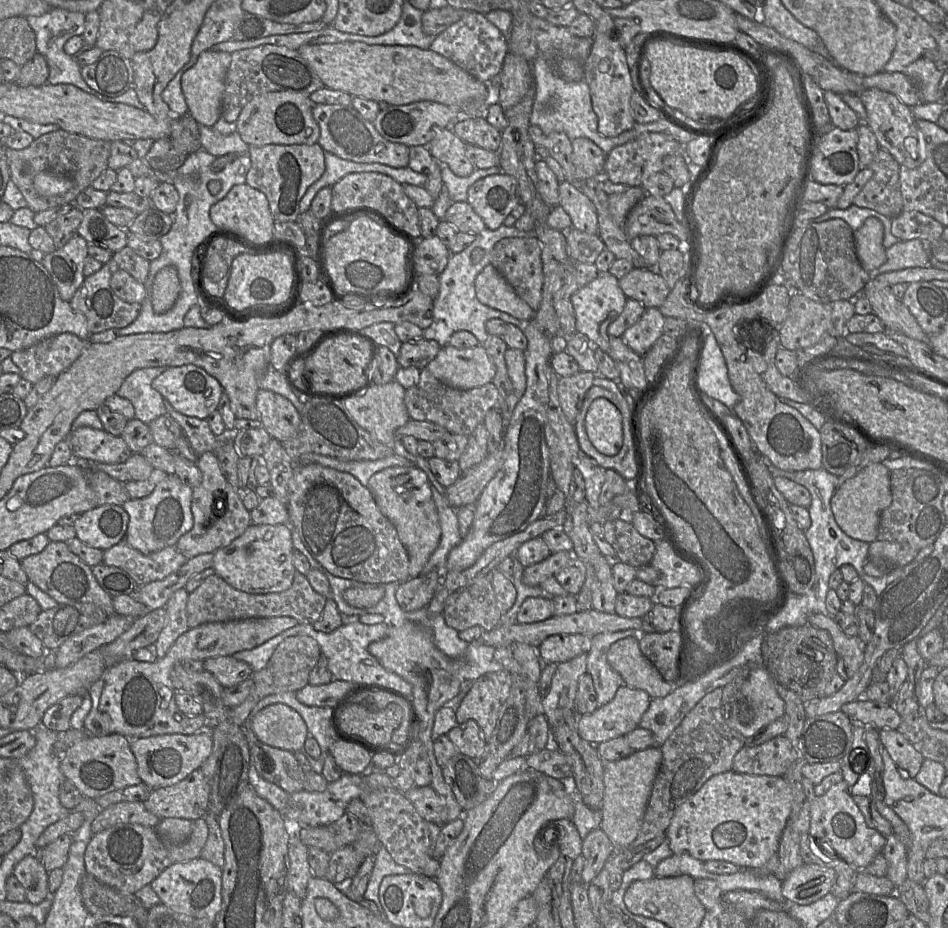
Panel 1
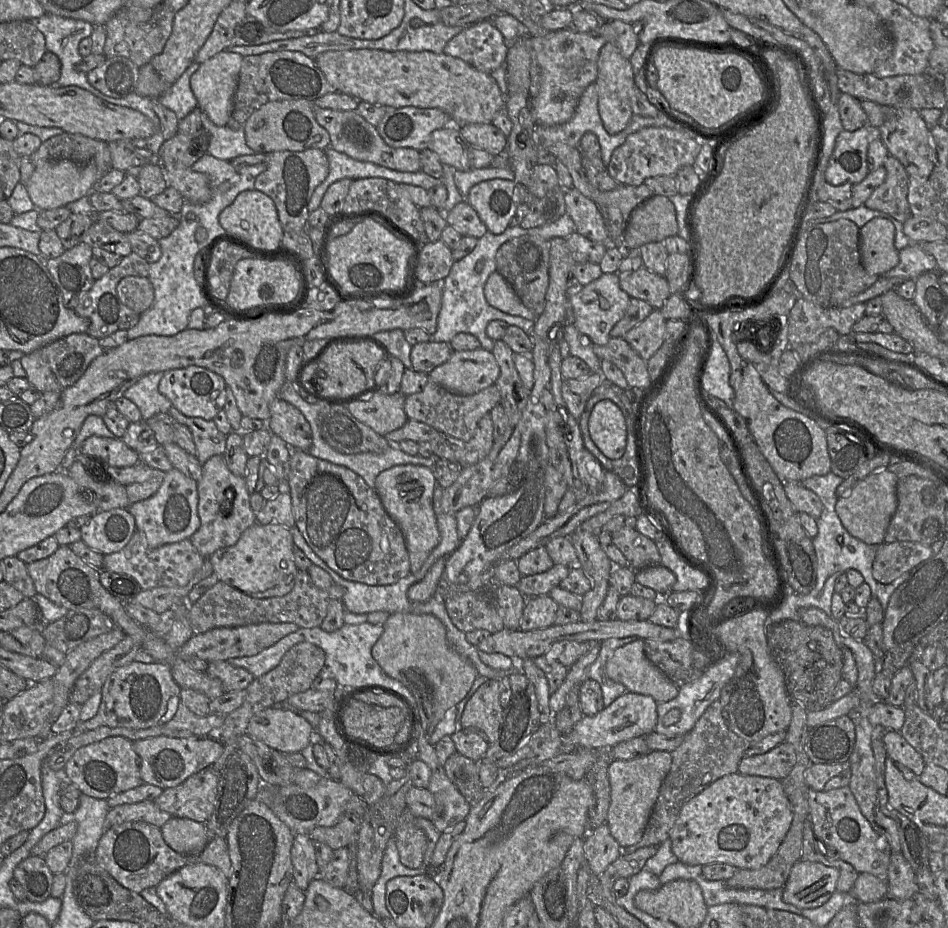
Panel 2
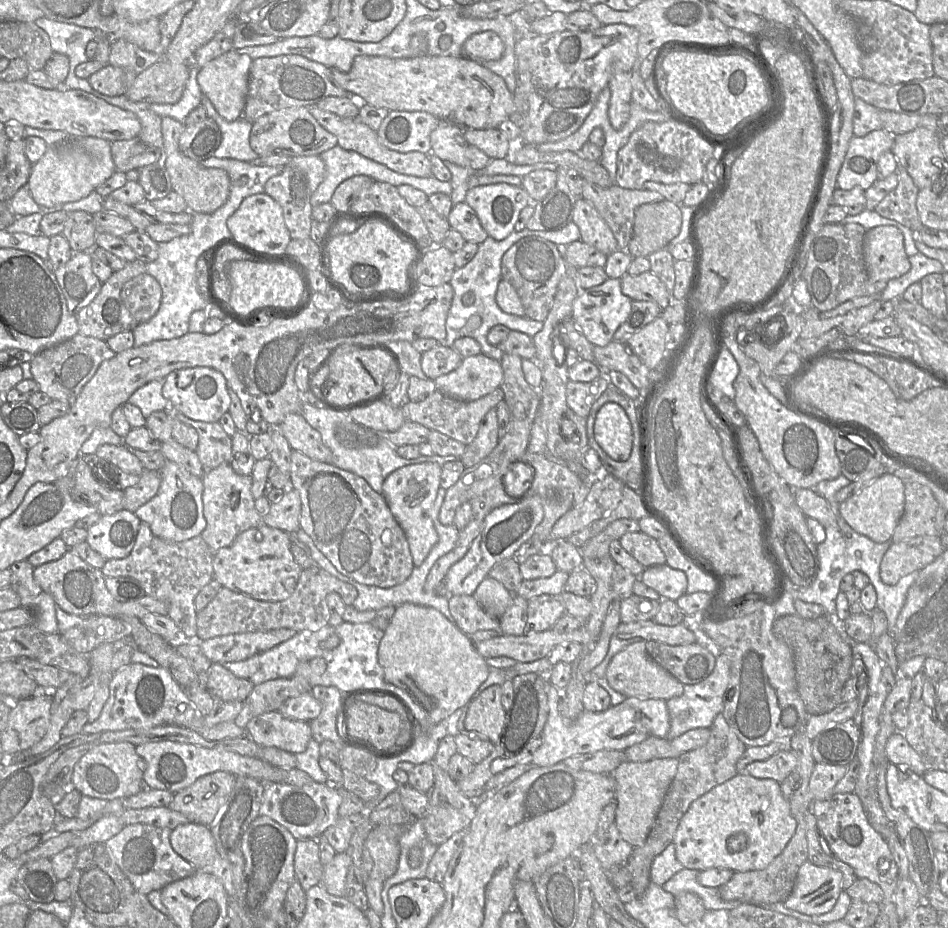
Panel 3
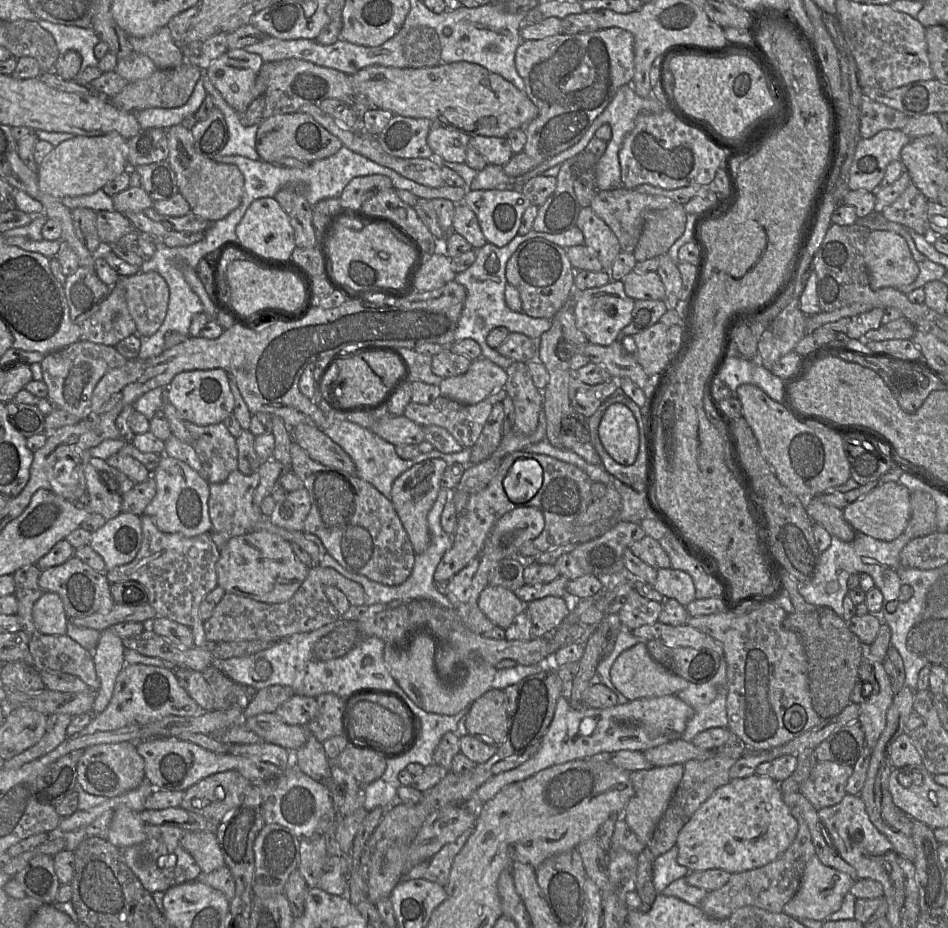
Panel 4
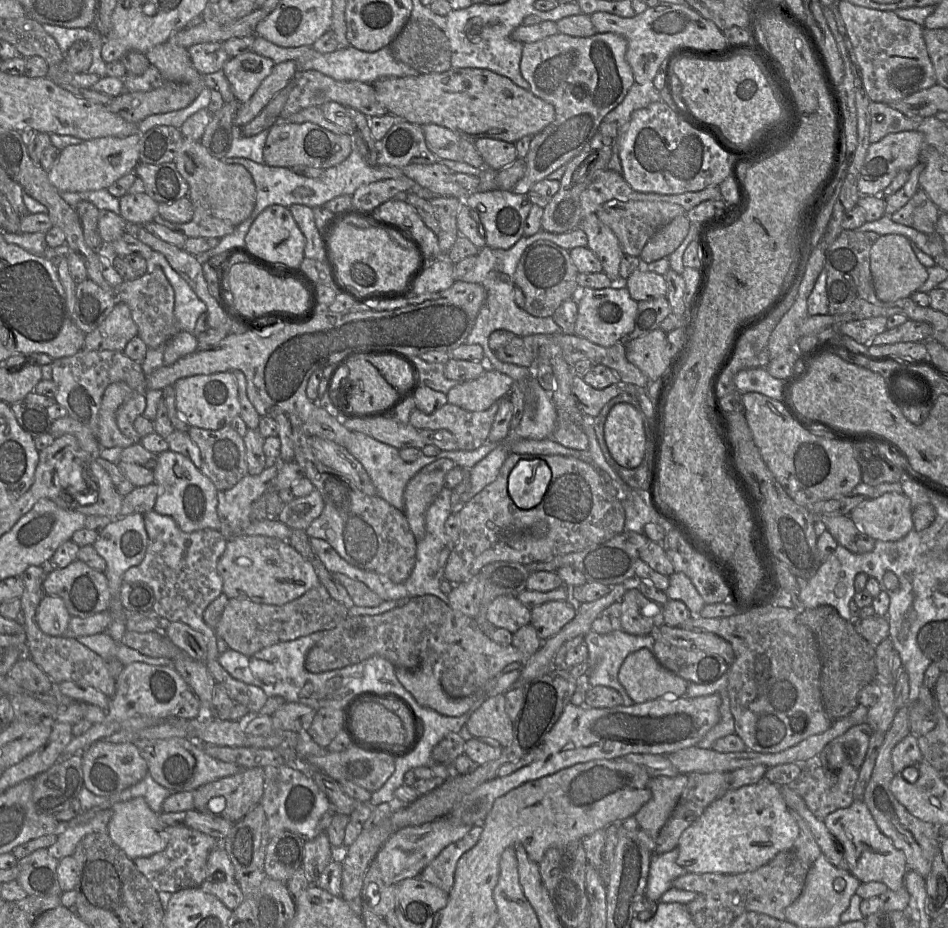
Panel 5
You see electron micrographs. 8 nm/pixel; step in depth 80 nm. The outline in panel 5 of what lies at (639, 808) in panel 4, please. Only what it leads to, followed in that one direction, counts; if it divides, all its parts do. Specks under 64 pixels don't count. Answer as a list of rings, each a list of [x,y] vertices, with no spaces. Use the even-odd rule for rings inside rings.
[[[679,773],[674,777],[654,776],[648,782],[650,800],[634,815],[640,828],[656,839],[659,831],[669,819],[684,787],[688,774]]]

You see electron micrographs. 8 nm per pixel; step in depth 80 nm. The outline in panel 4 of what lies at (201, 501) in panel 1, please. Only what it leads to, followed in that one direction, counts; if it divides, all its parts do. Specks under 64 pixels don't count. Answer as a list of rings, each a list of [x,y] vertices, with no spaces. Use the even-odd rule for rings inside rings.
[[[235,470],[229,474],[224,482],[209,485],[208,511],[212,522],[210,536],[220,550],[231,538],[253,531],[256,524],[261,520],[262,515],[253,504],[254,491],[259,485],[259,481],[258,472],[244,475]]]

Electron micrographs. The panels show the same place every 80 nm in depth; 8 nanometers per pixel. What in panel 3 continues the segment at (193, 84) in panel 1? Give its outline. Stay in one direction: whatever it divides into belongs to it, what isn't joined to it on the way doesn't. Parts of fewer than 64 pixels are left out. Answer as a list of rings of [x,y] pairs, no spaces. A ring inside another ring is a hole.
[[[230,50],[209,61],[199,69],[197,83],[201,92],[213,104],[218,114],[231,122],[242,117],[248,92],[249,69],[252,58],[246,54],[239,54]]]

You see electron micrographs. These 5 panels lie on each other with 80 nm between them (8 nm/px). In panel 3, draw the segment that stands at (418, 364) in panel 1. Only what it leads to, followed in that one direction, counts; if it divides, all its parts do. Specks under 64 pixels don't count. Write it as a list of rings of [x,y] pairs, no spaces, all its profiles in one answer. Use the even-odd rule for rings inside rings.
[[[437,345],[421,353],[421,369],[431,380],[455,370],[463,357],[452,347]]]

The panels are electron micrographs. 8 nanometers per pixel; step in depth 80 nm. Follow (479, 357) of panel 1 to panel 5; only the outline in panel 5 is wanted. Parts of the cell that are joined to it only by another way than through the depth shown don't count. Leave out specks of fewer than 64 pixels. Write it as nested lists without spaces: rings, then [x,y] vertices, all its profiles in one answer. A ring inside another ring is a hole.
[[[487,369],[477,379],[459,383],[446,394],[448,403],[467,411],[484,411],[513,389],[514,380],[495,369]]]

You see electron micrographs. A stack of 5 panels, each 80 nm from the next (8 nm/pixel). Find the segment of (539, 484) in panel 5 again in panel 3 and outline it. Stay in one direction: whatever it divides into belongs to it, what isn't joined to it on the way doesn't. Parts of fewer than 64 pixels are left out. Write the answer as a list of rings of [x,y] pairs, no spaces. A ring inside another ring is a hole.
[[[519,459],[507,469],[504,475],[504,490],[509,498],[520,501],[525,497],[532,497],[535,490],[535,469],[524,459]]]

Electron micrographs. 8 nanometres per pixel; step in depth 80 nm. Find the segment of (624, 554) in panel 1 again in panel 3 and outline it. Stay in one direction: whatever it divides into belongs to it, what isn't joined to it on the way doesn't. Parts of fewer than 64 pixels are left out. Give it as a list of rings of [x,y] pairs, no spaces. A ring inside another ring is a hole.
[[[641,531],[624,534],[619,542],[645,568],[666,564],[665,554],[657,540]]]

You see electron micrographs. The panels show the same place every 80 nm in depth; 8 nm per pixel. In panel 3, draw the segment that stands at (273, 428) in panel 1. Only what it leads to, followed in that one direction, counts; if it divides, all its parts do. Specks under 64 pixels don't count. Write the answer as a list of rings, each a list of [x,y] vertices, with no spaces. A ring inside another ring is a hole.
[[[288,414],[279,428],[292,450],[297,450],[313,460],[332,464],[331,450],[323,443],[320,433],[301,414]]]

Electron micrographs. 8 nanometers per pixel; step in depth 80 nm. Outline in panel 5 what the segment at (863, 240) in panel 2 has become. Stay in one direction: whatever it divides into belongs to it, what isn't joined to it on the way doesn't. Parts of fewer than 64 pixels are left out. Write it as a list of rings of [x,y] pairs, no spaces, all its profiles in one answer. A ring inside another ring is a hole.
[[[900,234],[882,235],[877,239],[871,248],[870,268],[875,293],[882,302],[911,297],[928,278],[928,270],[915,255],[911,241]]]

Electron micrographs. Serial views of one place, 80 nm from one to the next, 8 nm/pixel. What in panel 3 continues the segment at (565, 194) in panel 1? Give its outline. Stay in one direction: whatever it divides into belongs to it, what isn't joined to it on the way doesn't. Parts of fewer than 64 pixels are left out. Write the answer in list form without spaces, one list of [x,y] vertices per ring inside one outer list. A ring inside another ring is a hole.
[[[579,197],[572,218],[580,230],[583,242],[595,247],[606,256],[619,249],[610,227],[589,201]]]

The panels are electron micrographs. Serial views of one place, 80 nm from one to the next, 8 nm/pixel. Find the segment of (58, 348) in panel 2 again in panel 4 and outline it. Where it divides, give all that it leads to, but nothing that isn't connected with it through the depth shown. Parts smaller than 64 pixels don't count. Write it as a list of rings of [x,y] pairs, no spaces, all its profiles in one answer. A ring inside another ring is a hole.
[[[81,339],[65,348],[45,354],[40,365],[42,381],[48,389],[47,398],[58,408],[78,419],[84,419],[90,413],[92,394],[97,383],[108,371],[122,367],[126,362],[127,359],[115,347]]]

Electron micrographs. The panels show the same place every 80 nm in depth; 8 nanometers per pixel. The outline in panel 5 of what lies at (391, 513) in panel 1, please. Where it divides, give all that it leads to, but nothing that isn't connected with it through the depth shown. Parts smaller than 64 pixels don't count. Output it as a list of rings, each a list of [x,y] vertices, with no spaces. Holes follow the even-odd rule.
[[[438,459],[423,467],[406,485],[403,513],[416,541],[424,537],[426,511],[444,488],[445,475],[455,466],[450,459]]]

